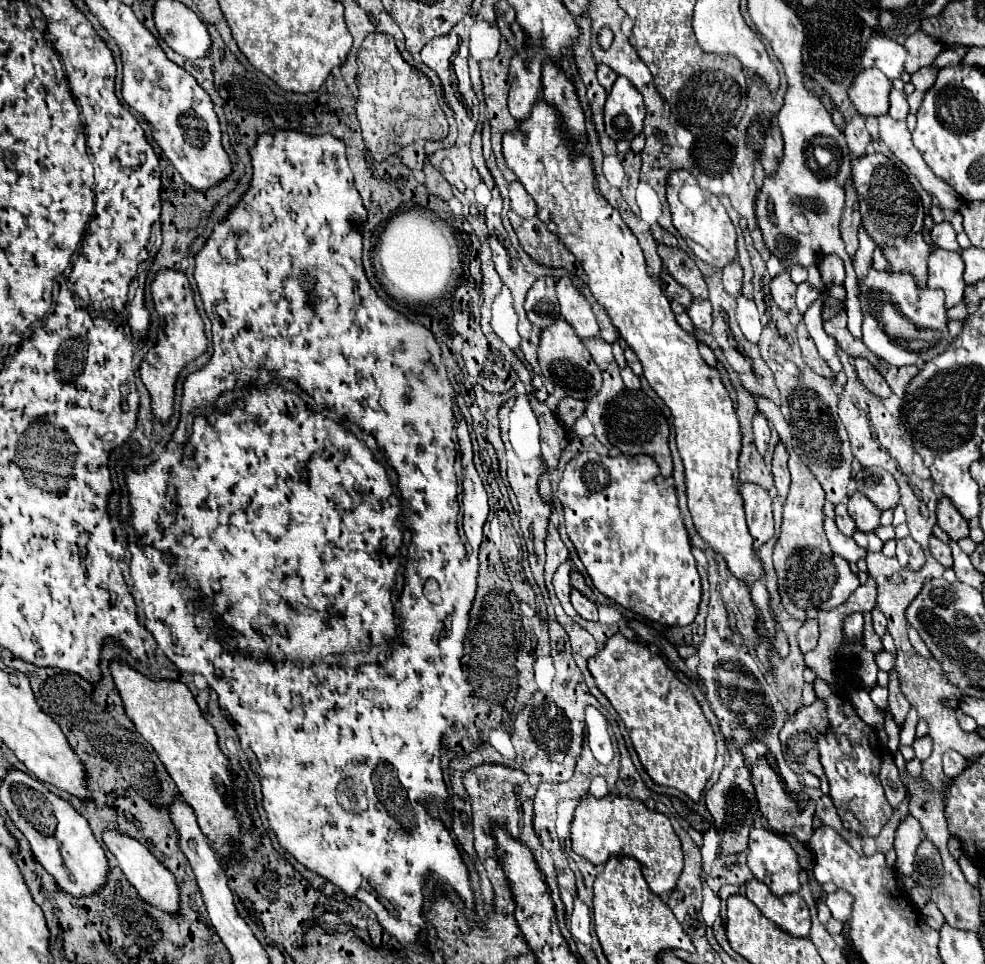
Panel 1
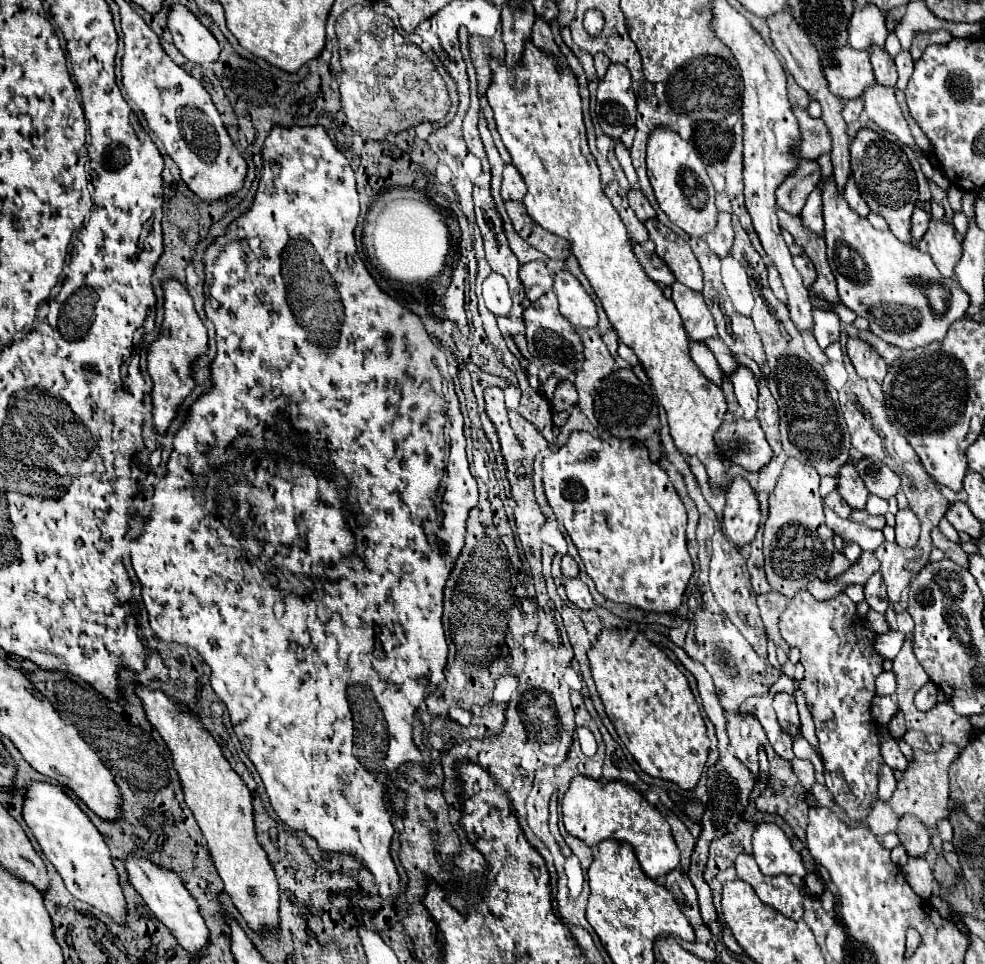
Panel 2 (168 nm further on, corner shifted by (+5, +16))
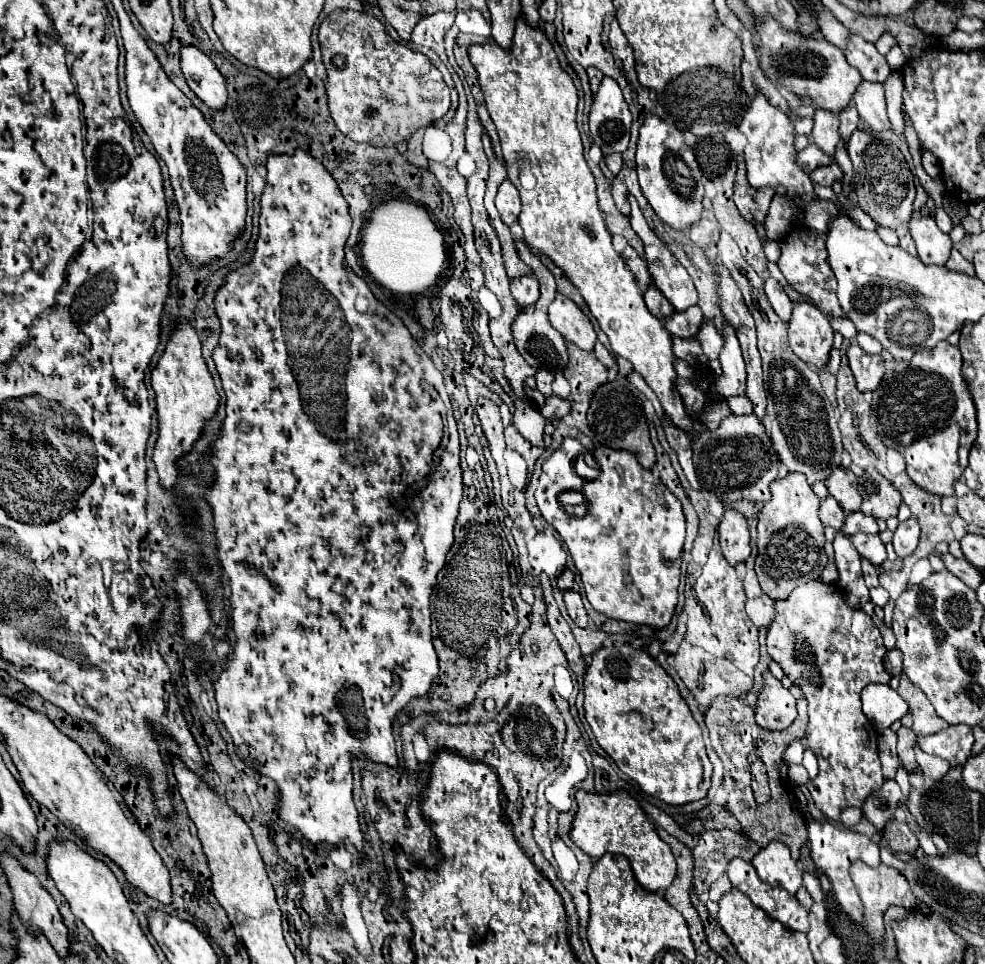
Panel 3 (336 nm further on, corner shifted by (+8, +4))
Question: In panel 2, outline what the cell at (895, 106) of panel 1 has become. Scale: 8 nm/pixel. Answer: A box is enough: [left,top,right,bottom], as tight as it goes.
[870,48,896,86]

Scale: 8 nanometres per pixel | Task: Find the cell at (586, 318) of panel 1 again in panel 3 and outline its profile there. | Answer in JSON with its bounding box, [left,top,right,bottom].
[549,294,597,352]

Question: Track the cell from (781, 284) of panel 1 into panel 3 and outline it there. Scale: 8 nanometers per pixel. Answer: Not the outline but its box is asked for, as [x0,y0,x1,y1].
[765,278,793,322]

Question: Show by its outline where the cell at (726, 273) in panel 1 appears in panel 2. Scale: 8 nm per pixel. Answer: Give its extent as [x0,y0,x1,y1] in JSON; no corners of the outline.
[706,212,734,258]

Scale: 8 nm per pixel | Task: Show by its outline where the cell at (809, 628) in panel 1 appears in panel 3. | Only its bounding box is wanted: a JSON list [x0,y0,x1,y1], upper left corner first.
[767,580,891,820]

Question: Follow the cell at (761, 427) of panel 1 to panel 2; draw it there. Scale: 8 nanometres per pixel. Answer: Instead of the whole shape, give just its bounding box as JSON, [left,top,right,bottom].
[732,366,758,420]

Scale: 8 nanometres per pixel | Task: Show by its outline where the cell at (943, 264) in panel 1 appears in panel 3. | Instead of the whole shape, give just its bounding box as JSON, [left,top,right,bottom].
[909,218,951,266]

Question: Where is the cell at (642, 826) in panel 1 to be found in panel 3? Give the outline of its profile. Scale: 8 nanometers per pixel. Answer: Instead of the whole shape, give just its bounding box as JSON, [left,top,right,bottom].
[571,790,675,892]

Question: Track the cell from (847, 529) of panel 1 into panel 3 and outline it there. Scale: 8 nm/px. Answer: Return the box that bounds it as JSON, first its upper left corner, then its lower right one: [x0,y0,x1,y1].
[819,496,845,530]

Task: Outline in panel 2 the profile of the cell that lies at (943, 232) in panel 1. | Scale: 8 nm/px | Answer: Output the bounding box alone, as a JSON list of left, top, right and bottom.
[912,208,930,242]

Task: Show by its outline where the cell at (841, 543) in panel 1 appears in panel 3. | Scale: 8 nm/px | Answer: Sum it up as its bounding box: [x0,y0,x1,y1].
[851,534,887,566]

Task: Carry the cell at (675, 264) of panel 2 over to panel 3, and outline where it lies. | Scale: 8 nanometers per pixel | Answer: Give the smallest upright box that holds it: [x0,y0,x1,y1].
[629,196,697,312]

